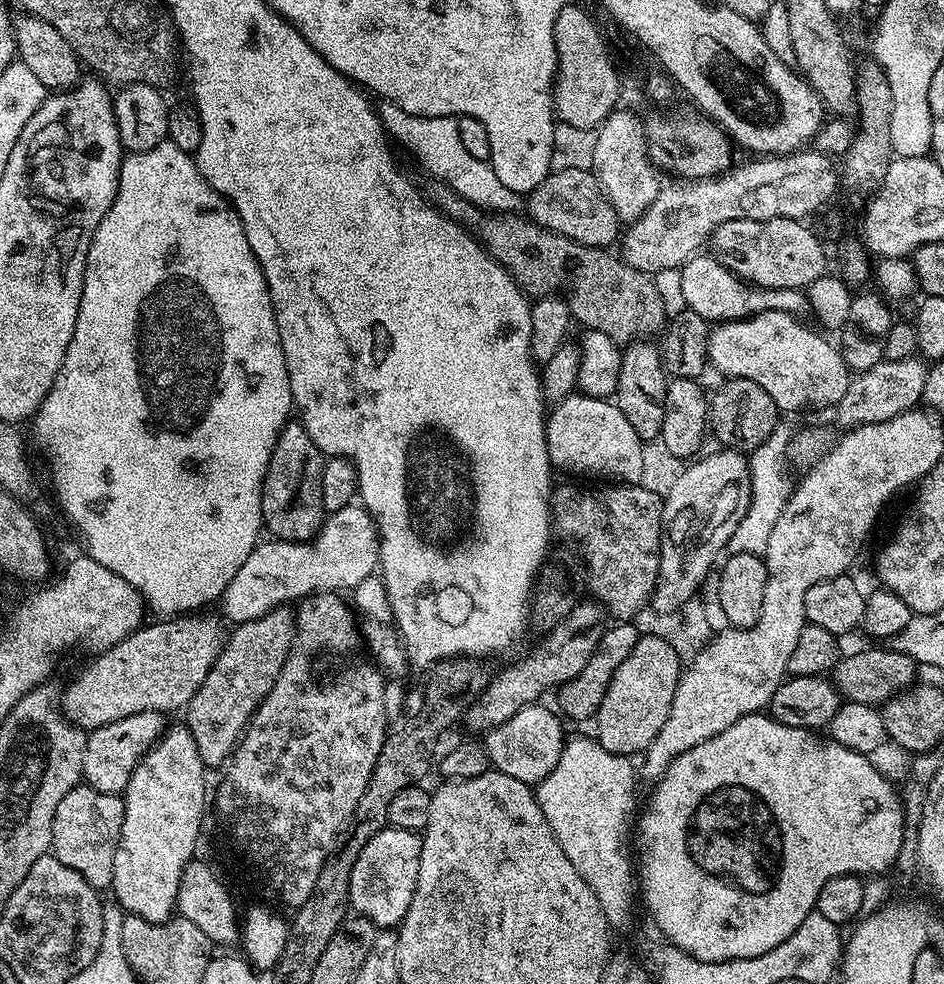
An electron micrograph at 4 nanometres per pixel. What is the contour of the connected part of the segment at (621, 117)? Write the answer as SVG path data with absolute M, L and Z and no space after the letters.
M617 110L604 119L596 132L597 142L590 171L600 183L605 198L614 206L618 218L622 222L637 220L650 202L654 202L662 187L661 173L653 164L648 150L645 121L639 120L632 112Z

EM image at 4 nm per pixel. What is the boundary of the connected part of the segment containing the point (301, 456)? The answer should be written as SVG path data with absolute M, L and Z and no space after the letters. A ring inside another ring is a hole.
M289 422L281 428L270 454L260 495L263 527L267 531L269 528L275 539L307 542L324 525L326 513L322 502L322 470L325 459L303 424Z

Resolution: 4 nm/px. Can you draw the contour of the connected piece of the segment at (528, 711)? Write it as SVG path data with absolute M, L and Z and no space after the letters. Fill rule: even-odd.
M540 702L527 704L514 714L514 718L502 722L497 728L489 728L482 740L488 752L489 765L495 771L510 774L510 778L518 778L518 782L529 786L541 784L546 774L558 766L558 758L566 743L561 717L542 705Z

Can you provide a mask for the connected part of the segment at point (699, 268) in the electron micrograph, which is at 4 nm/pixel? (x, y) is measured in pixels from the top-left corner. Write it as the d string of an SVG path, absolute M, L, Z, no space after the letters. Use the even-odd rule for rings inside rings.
M702 252L694 255L680 268L679 281L685 307L714 324L729 320L742 320L764 311L784 311L797 318L809 313L807 295L799 288L757 288L750 287L715 255Z

